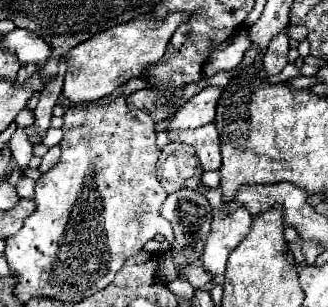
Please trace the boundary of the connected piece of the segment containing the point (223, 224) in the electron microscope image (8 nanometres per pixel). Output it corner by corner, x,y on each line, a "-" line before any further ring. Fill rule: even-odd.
239,207
233,213
211,219
211,233
205,239
203,255
199,263
211,275
223,275
229,251
233,251
239,241
247,235
251,225
251,215
245,207

